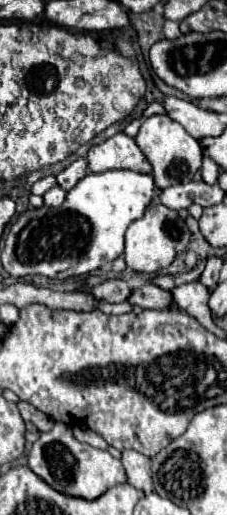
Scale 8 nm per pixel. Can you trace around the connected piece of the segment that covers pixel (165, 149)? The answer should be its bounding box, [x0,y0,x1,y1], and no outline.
[134,115,202,189]

